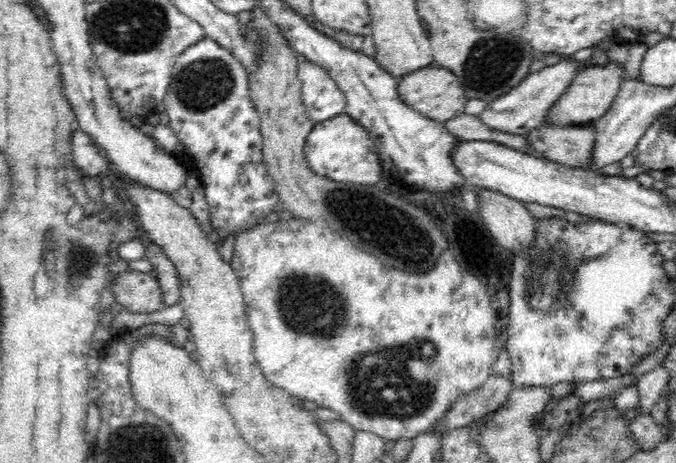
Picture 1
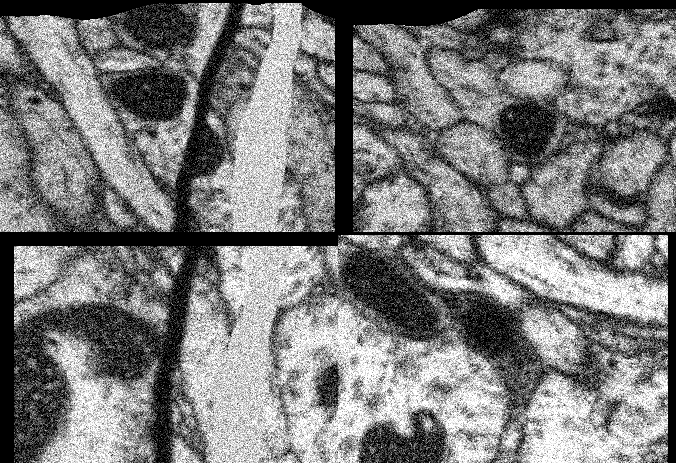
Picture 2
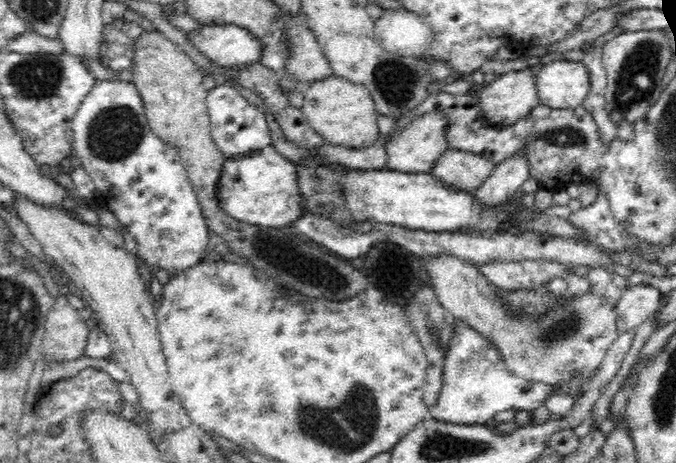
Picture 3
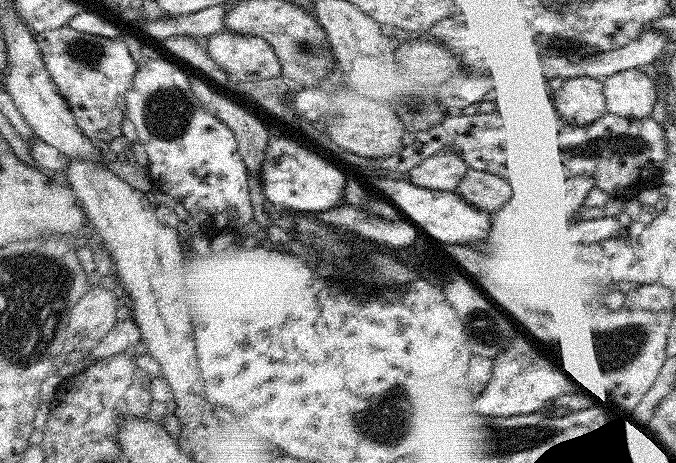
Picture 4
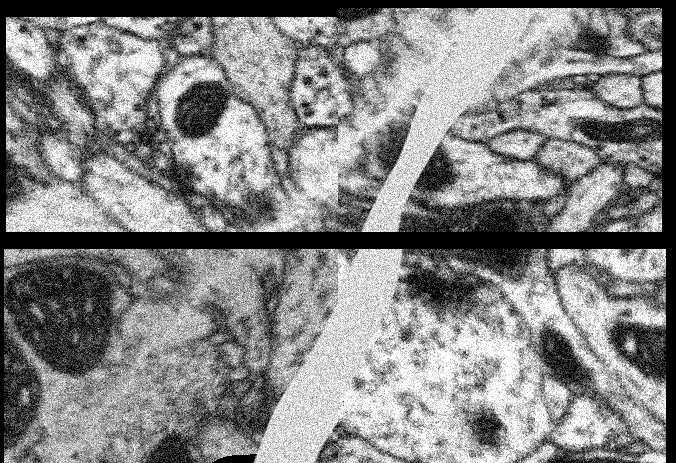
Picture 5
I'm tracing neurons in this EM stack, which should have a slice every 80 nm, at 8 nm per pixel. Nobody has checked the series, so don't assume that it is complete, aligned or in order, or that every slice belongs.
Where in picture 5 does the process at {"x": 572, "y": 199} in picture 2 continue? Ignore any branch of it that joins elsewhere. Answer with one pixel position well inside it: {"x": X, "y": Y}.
{"x": 520, "y": 145}

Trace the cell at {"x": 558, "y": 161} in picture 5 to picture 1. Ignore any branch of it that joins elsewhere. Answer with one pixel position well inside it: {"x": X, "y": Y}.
{"x": 571, "y": 147}

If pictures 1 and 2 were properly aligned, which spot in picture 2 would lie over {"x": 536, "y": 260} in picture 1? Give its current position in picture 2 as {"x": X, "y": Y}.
{"x": 570, "y": 362}

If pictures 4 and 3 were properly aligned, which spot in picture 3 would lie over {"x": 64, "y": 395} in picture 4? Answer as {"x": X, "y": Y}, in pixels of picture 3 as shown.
{"x": 44, "y": 405}

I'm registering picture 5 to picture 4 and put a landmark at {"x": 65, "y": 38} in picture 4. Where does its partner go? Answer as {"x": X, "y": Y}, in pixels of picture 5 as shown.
{"x": 96, "y": 30}

